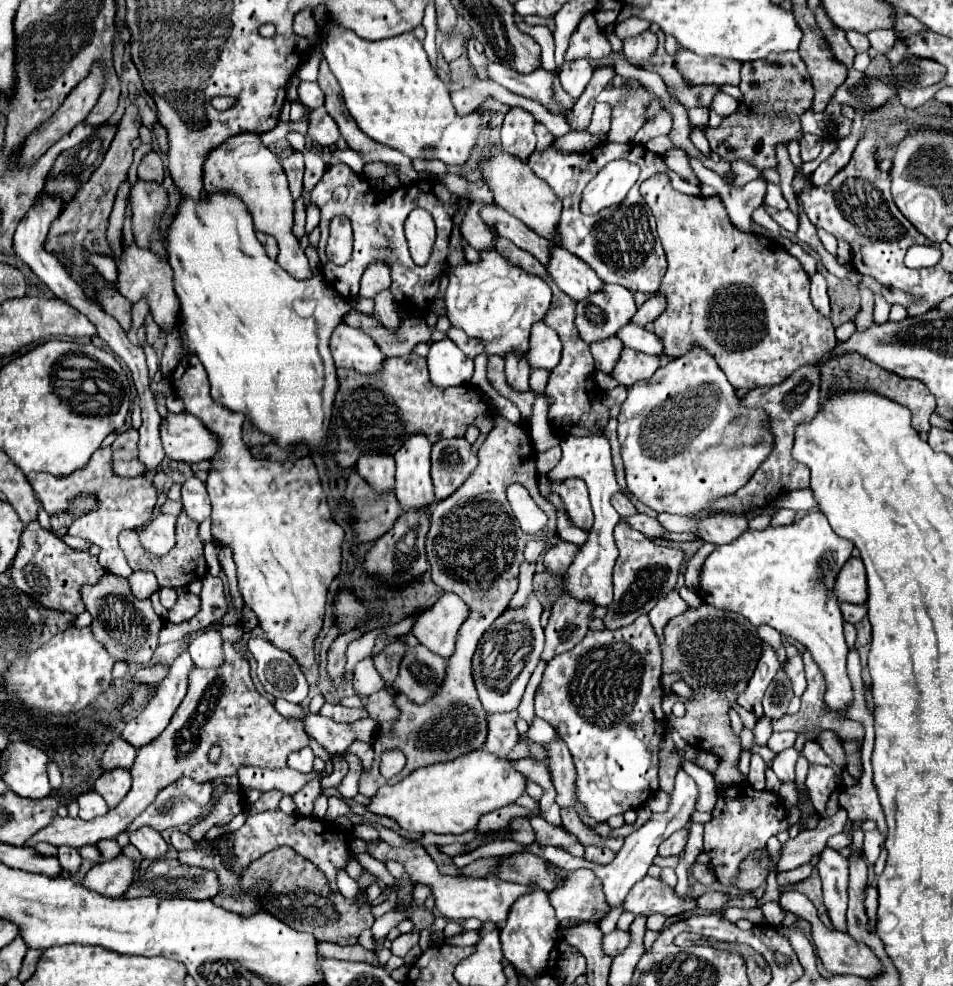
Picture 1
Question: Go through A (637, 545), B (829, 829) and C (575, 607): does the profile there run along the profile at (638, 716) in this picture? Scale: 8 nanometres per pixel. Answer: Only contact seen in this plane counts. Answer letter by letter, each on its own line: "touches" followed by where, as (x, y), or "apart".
A: touches (627, 625)
B: apart
C: touches (567, 651)

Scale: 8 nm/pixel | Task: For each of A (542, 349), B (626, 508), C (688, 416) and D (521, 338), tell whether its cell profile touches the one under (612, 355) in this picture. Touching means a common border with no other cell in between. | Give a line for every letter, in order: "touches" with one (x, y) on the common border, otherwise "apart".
A: apart
B: apart
C: apart
D: apart

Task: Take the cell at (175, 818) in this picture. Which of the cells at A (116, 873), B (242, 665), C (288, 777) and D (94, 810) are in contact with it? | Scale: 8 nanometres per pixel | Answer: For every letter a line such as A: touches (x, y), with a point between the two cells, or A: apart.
A: apart
B: touches (161, 789)
C: apart
D: apart

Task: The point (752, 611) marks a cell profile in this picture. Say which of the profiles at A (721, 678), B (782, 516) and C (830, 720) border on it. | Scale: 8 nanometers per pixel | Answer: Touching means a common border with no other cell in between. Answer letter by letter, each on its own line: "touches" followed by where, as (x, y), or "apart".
A: touches (731, 611)
B: touches (782, 524)
C: touches (824, 681)

